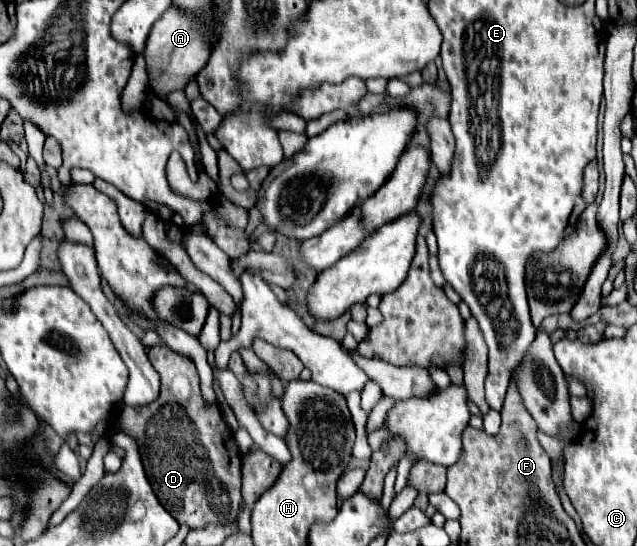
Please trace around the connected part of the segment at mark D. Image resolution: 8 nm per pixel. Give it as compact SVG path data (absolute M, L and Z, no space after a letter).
M167 346L149 348L149 360L161 374L161 394L147 406L125 406L119 420L125 430L139 446L139 454L147 472L147 478L157 494L159 502L181 522L193 528L203 528L209 522L231 522L237 516L241 504L241 452L235 444L231 428L223 422L221 408L217 402L209 404L199 388L197 368L191 358L173 352Z

